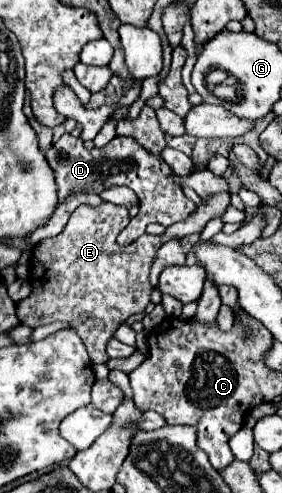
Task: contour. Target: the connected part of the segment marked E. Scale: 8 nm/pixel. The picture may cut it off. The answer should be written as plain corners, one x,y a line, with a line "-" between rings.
217,194
211,196
211,200
205,200
201,206
197,206
197,214
193,218
181,220
173,226
169,226
165,230
165,234
161,236
149,236
143,234
133,243
127,246
117,244
117,234
129,224
129,211
123,206
113,205
109,202
103,202
98,207
92,207
82,204
71,214
65,230
51,238
51,240
43,240
39,242
33,252
31,252
31,272
29,272
29,284
31,284
31,294
23,300
17,302
17,316
19,322
31,328
37,328
41,324
53,324
53,322
67,322
71,326
71,330
75,330
79,334
79,338
83,340
89,358
93,364
105,364
109,360
109,356
105,354
105,346
109,342
109,338
113,338
115,330
131,316
137,312
143,312
145,306
149,304
149,294
151,294
151,284
149,284
149,266
151,260
155,256
155,250
171,240
171,238
181,238
193,232
201,232
205,228
205,224
211,218
217,218
219,214
225,212
229,204
229,194

